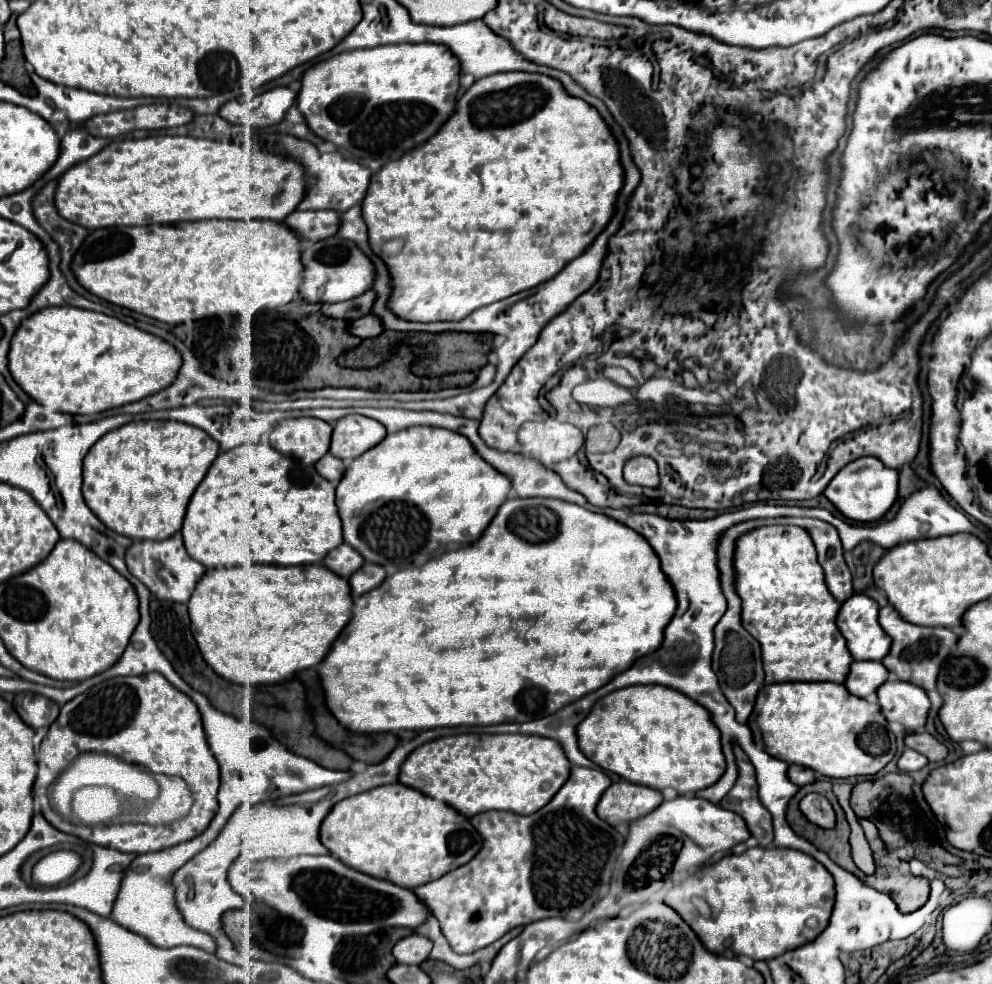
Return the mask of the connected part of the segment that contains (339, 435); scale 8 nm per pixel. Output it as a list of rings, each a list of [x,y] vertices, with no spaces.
[[[345,416],[335,424],[331,454],[345,462],[355,460],[375,444],[379,444],[387,436],[385,426],[381,422],[367,416]]]

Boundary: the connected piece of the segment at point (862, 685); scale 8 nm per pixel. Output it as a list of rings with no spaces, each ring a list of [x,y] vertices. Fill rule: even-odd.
[[[853,662],[845,688],[859,698],[875,694],[877,688],[889,678],[889,670],[881,662]]]

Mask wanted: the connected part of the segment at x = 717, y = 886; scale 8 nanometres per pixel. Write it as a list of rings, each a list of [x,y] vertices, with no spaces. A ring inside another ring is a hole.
[[[749,848],[743,854],[729,854],[711,866],[689,876],[683,884],[671,888],[665,896],[665,904],[671,904],[693,926],[705,948],[713,954],[733,952],[745,954],[753,960],[773,960],[789,950],[813,942],[829,924],[835,904],[833,876],[811,856],[791,848]],[[691,896],[701,896],[711,908],[711,918],[703,918],[691,904]]]

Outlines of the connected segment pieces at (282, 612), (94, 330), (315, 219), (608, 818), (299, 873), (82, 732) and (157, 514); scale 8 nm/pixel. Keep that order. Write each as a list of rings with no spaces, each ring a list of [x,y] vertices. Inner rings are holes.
[[[323,564],[309,566],[235,566],[207,570],[189,600],[191,630],[205,662],[227,682],[281,684],[297,672],[317,666],[331,650],[335,638],[351,620],[351,586]]]
[[[53,306],[33,314],[19,326],[9,350],[9,372],[15,382],[33,400],[41,402],[41,406],[73,416],[99,414],[103,410],[139,402],[149,394],[157,394],[175,382],[181,362],[181,352],[163,338],[125,324],[119,318],[75,306]]]
[[[297,210],[285,224],[289,224],[303,240],[319,242],[339,232],[341,214],[335,210]]]
[[[619,780],[603,792],[597,804],[597,816],[611,826],[617,826],[621,822],[633,822],[647,816],[657,806],[661,806],[661,802],[663,794],[659,790]]]
[[[329,854],[263,862],[245,862],[239,858],[229,868],[229,882],[237,894],[249,888],[255,898],[261,898],[283,916],[299,922],[327,922],[327,930],[339,936],[367,936],[387,928],[415,930],[431,916],[429,906],[413,890],[357,872]]]
[[[149,672],[145,676],[119,676],[119,678],[111,678],[107,682],[101,682],[93,688],[89,688],[85,694],[75,696],[71,702],[67,702],[61,708],[61,714],[57,718],[57,722],[53,722],[53,726],[49,728],[45,740],[39,746],[39,754],[37,754],[37,780],[35,780],[35,798],[41,804],[41,810],[45,812],[45,818],[61,832],[73,834],[83,838],[85,842],[93,842],[99,846],[109,846],[121,852],[133,852],[133,854],[145,854],[145,852],[157,852],[163,848],[171,848],[177,846],[181,842],[187,842],[195,836],[199,836],[209,822],[213,820],[213,816],[217,814],[217,792],[221,786],[221,772],[219,772],[219,764],[207,744],[207,736],[205,736],[205,728],[203,728],[203,720],[201,720],[201,712],[195,706],[195,702],[191,698],[187,698],[187,694],[183,694],[181,690],[173,688],[173,684],[163,678],[157,672]],[[81,752],[107,752],[113,756],[119,756],[125,762],[133,762],[137,766],[147,768],[153,774],[173,774],[173,776],[181,776],[191,792],[193,792],[193,808],[189,812],[189,816],[181,822],[175,822],[173,826],[145,826],[145,824],[105,824],[105,826],[85,826],[85,824],[71,824],[67,820],[63,820],[49,804],[49,788],[55,782],[55,778],[65,770],[65,766],[69,766],[69,762],[79,756]]]
[[[173,420],[129,422],[99,440],[83,460],[83,498],[113,532],[131,540],[165,540],[181,530],[187,504],[219,454],[219,446],[201,428]]]

